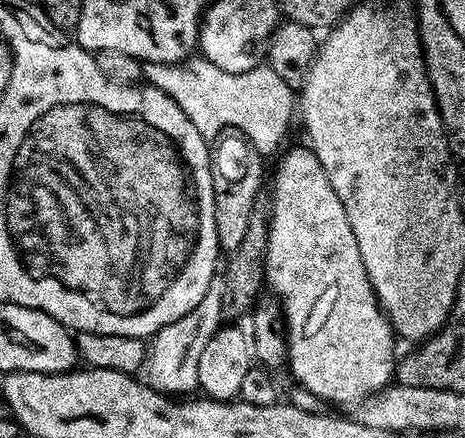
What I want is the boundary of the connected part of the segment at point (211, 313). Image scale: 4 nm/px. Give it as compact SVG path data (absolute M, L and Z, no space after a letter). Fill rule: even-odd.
M216 275L209 283L209 291L193 311L181 315L173 323L156 332L149 345L149 356L145 366L145 381L152 389L168 395L191 395L199 389L198 368L205 343L224 324L223 292L225 283L222 276Z

